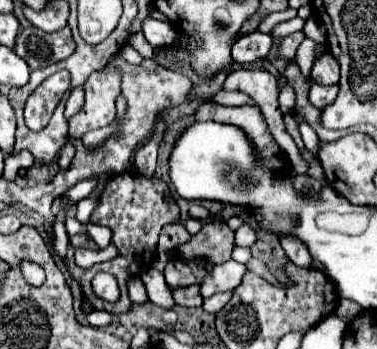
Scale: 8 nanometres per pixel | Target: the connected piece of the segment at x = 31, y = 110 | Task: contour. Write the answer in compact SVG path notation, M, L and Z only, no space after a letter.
M59 71L59 73L51 75L51 77L47 77L27 97L27 103L25 103L25 123L27 123L29 129L41 131L49 123L55 107L59 105L61 97L69 89L69 85L71 85L69 71Z

